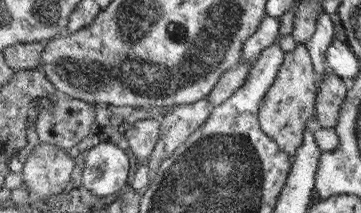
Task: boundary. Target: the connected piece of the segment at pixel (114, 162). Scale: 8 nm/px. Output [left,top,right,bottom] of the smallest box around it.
[82,143,128,197]

